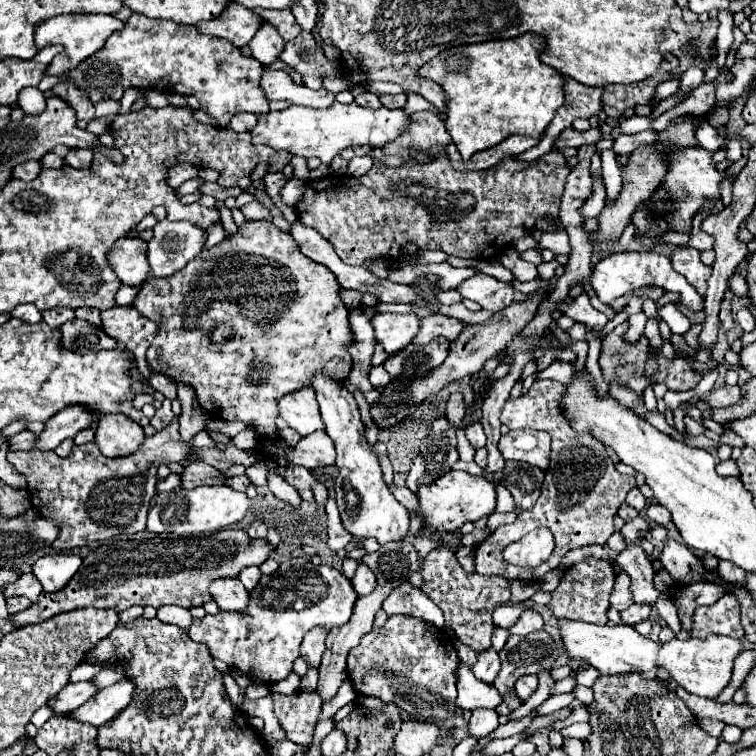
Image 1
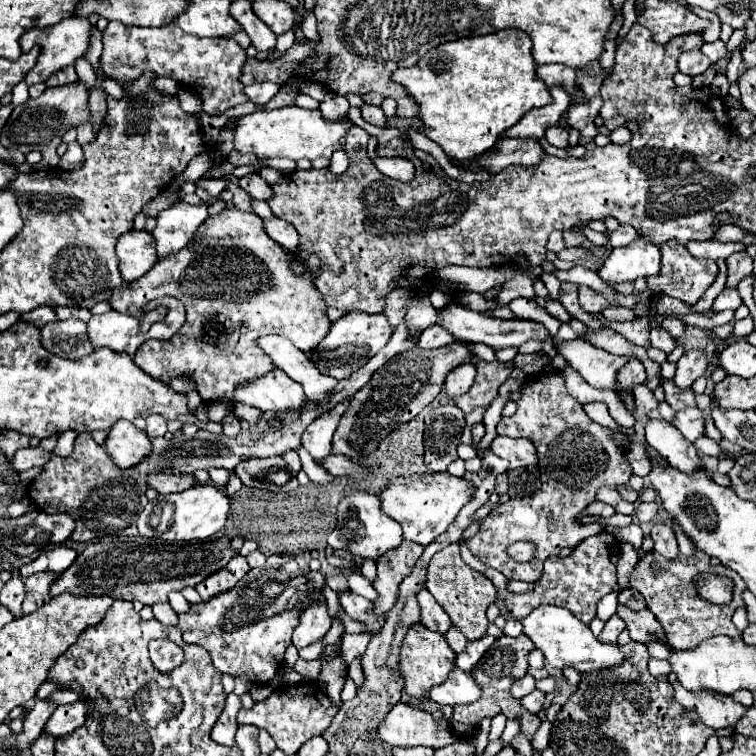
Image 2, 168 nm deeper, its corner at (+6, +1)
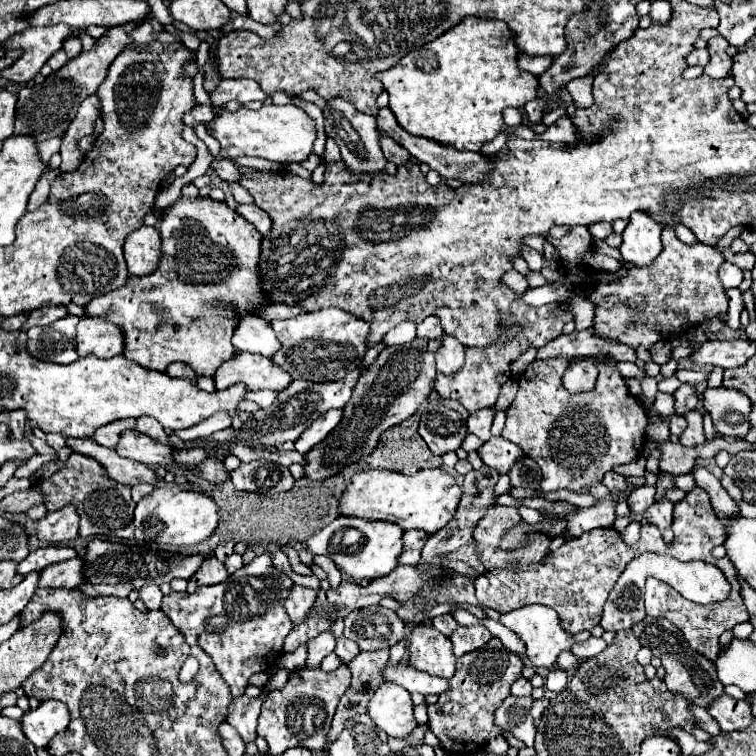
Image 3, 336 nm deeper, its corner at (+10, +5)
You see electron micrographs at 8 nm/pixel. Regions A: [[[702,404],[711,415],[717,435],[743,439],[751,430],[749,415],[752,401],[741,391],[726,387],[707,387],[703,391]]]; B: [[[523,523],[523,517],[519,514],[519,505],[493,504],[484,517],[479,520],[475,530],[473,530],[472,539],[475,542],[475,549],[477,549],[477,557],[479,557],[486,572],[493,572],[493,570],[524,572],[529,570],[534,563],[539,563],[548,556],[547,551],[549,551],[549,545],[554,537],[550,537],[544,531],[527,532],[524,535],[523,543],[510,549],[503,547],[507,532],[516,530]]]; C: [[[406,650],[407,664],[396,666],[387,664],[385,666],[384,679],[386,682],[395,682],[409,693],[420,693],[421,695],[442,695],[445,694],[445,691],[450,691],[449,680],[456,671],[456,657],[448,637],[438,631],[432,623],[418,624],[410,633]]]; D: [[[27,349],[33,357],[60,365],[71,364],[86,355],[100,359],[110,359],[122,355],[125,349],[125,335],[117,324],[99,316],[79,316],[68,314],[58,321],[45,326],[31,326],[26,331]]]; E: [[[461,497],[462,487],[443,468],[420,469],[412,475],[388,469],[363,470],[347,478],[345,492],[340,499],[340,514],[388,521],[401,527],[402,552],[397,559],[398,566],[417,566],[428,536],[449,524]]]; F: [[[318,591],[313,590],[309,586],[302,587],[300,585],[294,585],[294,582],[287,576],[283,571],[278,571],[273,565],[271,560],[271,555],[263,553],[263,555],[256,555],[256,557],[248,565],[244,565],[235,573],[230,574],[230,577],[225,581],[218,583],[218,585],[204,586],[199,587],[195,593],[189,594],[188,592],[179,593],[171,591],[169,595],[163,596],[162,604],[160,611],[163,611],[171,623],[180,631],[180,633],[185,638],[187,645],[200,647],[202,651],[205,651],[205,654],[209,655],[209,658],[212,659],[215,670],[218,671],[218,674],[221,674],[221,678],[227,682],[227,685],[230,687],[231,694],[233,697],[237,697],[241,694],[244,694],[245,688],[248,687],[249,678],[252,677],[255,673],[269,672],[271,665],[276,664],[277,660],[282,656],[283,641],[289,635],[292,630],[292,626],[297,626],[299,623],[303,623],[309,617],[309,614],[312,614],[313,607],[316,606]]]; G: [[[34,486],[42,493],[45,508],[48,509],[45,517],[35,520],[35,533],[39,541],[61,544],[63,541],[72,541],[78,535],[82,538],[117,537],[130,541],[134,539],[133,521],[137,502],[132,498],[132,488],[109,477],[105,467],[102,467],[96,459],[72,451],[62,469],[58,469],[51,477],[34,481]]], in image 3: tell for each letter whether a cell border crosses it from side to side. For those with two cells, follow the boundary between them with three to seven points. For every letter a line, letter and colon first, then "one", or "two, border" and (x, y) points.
A: one
B: one
C: two, border (407, 665), (428, 674), (448, 680)
D: two, border (80, 318), (75, 330), (75, 346), (79, 358)
E: two, border (403, 532), (409, 529), (421, 529), (427, 536)
F: two, border (294, 585), (283, 600), (284, 609), (292, 625)
G: two, border (48, 511), (66, 504), (72, 505), (79, 518), (78, 534)

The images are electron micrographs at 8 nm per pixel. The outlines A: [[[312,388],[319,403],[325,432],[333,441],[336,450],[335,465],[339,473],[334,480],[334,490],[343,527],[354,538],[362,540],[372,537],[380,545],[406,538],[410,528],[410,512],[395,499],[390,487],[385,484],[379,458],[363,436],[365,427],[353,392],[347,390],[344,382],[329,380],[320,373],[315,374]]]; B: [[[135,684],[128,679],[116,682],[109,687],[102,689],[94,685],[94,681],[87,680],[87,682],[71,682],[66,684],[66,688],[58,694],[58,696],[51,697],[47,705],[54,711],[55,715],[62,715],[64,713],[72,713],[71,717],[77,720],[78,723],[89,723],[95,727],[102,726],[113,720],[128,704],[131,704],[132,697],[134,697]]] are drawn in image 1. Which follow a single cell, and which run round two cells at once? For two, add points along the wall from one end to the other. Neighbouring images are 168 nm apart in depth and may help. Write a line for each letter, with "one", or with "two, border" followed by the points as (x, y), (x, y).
A: one
B: two, border (100, 689), (85, 701), (71, 712)

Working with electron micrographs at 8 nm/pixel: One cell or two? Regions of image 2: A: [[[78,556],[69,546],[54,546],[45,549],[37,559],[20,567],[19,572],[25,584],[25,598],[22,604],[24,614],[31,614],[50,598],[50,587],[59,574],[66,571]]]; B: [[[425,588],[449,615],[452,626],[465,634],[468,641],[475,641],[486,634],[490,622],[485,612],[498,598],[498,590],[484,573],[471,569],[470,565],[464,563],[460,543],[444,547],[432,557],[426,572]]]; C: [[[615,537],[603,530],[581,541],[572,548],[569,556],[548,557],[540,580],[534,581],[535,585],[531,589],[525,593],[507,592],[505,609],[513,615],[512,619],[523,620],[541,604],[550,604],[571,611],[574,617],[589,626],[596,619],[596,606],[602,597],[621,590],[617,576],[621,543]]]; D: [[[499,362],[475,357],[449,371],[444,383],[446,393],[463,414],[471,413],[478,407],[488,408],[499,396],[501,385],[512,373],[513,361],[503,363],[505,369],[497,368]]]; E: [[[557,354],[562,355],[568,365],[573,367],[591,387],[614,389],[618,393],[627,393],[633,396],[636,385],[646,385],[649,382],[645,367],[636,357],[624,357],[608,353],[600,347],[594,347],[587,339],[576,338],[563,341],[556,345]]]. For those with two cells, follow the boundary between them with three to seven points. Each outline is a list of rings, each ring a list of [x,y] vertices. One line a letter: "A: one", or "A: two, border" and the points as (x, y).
A: two, border (58, 574), (52, 570), (45, 570), (22, 578)
B: one
C: one
D: two, border (473, 360), (475, 370), (473, 382), (465, 392), (453, 400)
E: two, border (629, 358), (616, 373), (616, 389)

